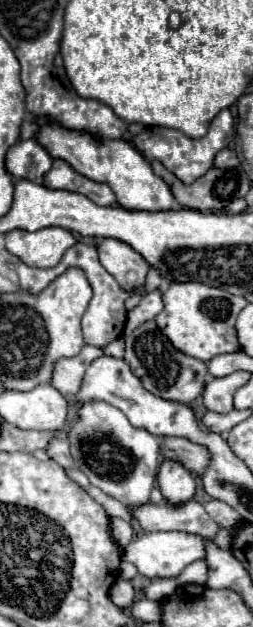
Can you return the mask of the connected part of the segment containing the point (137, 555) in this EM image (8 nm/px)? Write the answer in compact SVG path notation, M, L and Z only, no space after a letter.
M223 527L217 531L215 537L201 537L201 535L191 535L183 531L153 531L145 533L139 539L133 539L125 549L123 549L123 559L133 563L141 575L155 579L155 577L177 577L189 563L197 559L205 559L205 543L211 541L219 549L231 549L233 537L235 537L237 527Z

